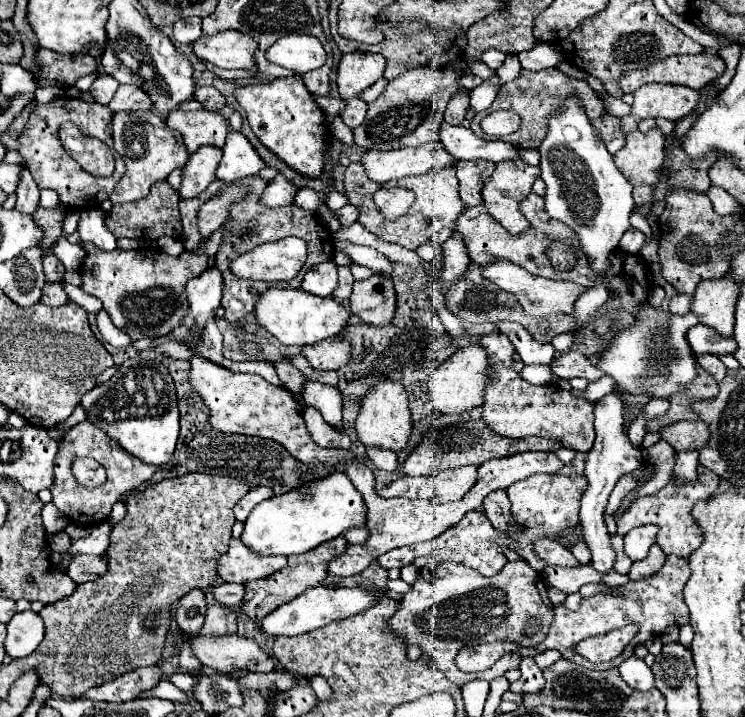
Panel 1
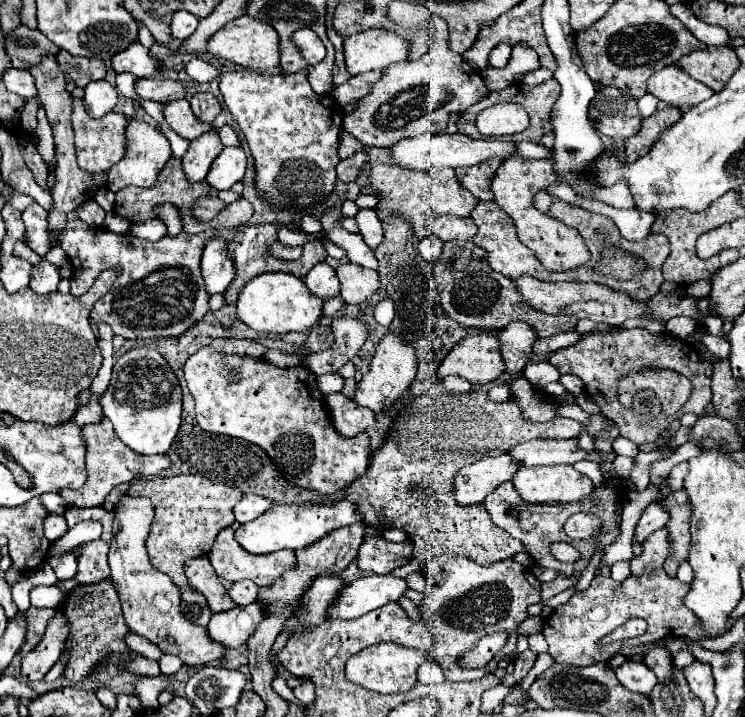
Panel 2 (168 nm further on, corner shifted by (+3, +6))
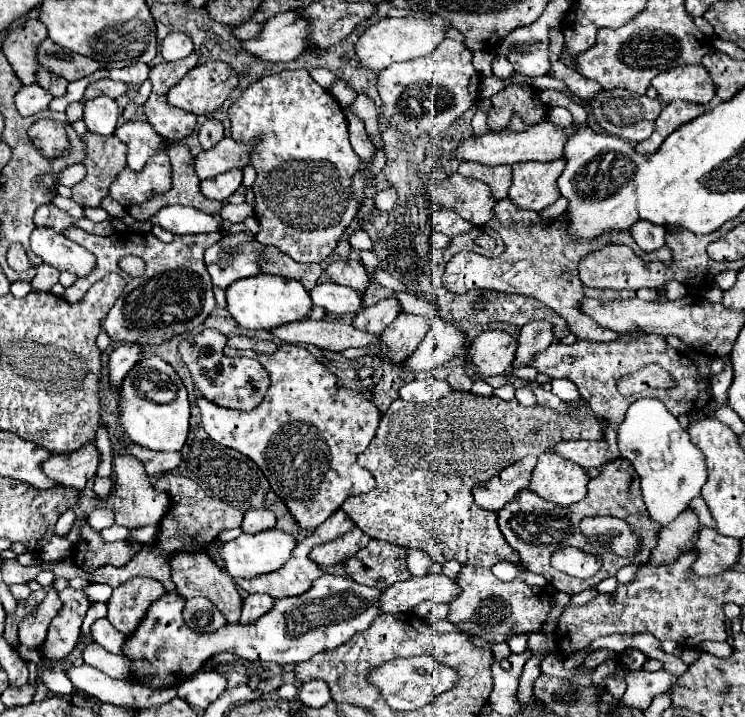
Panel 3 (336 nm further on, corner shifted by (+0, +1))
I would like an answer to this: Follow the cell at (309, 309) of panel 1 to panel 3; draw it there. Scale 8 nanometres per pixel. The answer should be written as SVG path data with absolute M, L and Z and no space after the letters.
M260 274L260 276L236 280L232 282L232 286L226 288L226 310L242 328L250 328L250 330L260 330L260 328L272 330L286 322L302 320L308 316L310 308L312 308L310 294L304 290L304 286L300 286L300 282L288 278Z

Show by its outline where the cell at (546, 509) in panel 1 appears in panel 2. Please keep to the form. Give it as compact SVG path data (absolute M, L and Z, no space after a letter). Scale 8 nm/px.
M571 465L541 467L519 467L511 481L529 503L569 503L581 501L593 491L593 483L587 475L575 471Z

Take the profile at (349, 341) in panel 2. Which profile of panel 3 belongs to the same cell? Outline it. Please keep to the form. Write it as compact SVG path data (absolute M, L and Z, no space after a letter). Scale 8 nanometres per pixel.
M396 296L382 298L374 306L366 308L362 314L354 316L352 326L358 330L368 330L370 334L380 334L398 314L402 312L402 306Z

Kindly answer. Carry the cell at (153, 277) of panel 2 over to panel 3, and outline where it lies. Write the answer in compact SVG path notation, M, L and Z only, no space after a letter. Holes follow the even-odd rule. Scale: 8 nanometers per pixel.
M72 228L72 230L66 230L64 234L72 242L88 248L98 258L96 268L86 278L78 278L70 288L64 290L62 298L68 302L82 300L82 296L88 292L92 284L96 284L110 272L120 272L118 260L122 256L138 254L146 260L144 276L138 276L138 278L126 276L126 286L124 286L122 296L116 300L116 306L108 312L108 316L102 322L102 328L108 332L108 336L114 342L162 344L174 338L176 334L202 326L202 322L210 316L210 312L216 306L210 274L204 266L204 250L216 244L222 238L222 232L186 234L186 236L178 234L170 244L160 242L154 234L142 234L142 232L132 232L132 230L116 232L112 236L96 236L80 228ZM190 242L194 244L194 248L188 248Z

